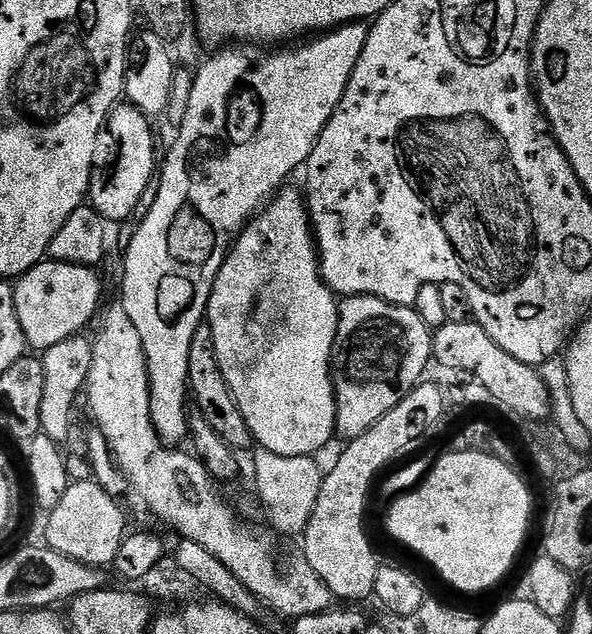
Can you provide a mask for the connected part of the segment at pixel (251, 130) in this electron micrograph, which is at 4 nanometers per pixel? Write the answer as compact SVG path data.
M362 23L342 25L339 29L331 29L305 43L295 44L293 47L282 47L277 51L263 51L258 47L230 47L223 50L219 57L206 61L197 66L198 74L194 77L194 86L190 89L190 98L186 101L186 114L182 117L182 126L178 129L178 138L174 146L166 153L166 162L160 165L160 180L157 182L158 194L146 213L146 218L138 225L130 246L126 249L126 270L122 273L122 309L130 320L129 328L140 335L142 350L146 356L146 370L150 376L150 418L154 429L160 435L166 433L185 434L188 429L188 351L192 351L192 339L196 335L196 327L204 323L208 313L210 296L214 290L214 280L218 277L220 267L226 261L226 254L231 245L237 241L242 230L250 224L252 218L279 192L282 181L290 177L294 168L305 166L310 152L318 142L322 128L332 119L336 107L346 90L348 79L356 67L356 59L360 59L360 51L366 42L367 26Z

